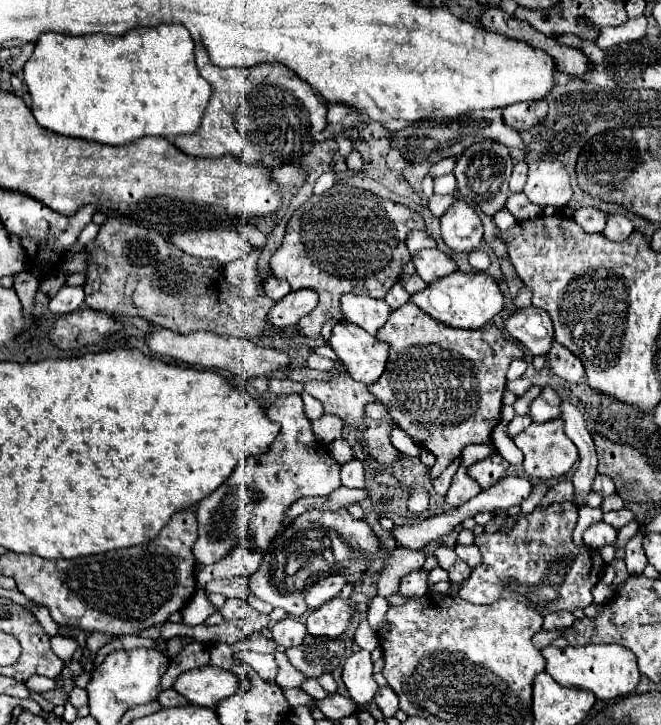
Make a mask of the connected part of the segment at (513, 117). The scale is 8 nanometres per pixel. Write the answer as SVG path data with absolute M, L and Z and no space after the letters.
M517 102L503 110L503 122L513 130L529 130L531 126L543 122L547 116L547 102Z

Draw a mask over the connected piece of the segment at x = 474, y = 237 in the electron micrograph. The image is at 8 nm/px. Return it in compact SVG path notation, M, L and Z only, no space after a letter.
M455 198L439 220L441 236L453 252L471 252L479 246L483 238L483 224L473 206L469 206L465 200Z

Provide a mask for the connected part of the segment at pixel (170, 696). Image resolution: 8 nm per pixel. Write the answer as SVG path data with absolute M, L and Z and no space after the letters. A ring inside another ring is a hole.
M169 688L169 690L163 690L161 694L159 694L159 702L161 702L161 706L185 706L187 704L187 700L183 698L183 696L179 696L173 688Z

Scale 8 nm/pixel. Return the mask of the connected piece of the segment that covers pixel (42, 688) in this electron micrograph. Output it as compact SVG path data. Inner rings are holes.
M43 676L27 678L27 682L23 682L23 684L25 684L25 688L27 688L27 690L37 692L37 694L41 694L41 692L47 692L47 690L53 690L53 688L55 688L55 682L53 682L53 680L49 680L49 678L43 678Z

